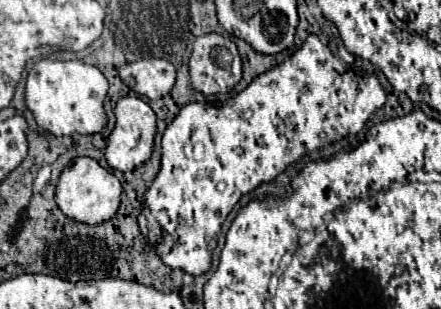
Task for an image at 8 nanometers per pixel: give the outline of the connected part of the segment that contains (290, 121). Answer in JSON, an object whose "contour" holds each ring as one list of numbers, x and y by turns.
{"contour":[[309,35,295,55,271,71,259,75,246,89,235,94,233,111,231,107,220,107,217,103,189,103,179,111,179,115,163,133,161,171,145,193,143,211,137,219,143,237,155,247,165,265,183,269,191,275,209,271,221,225,243,193,253,191,261,183,273,181,305,153,311,153,341,137,357,135,367,119,385,101,387,95,381,89,377,75,357,77,351,67,329,53,317,35]]}

